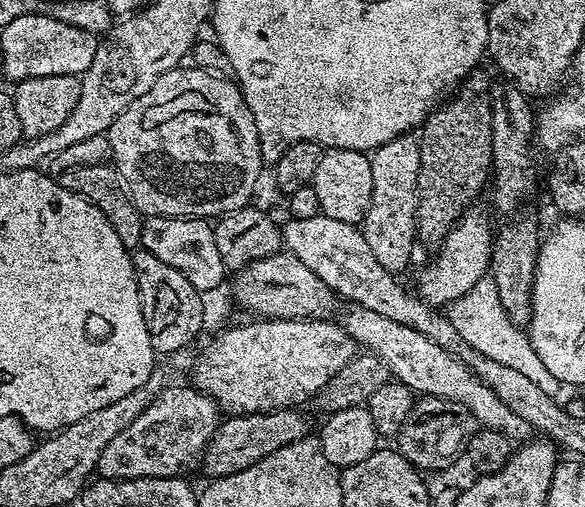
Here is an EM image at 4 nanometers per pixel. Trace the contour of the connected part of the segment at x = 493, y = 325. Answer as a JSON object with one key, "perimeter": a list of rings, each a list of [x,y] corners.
{"perimeter":[[[489,277],[476,281],[472,289],[468,289],[459,299],[452,301],[448,305],[448,318],[460,333],[460,337],[474,351],[478,351],[484,357],[492,357],[492,361],[500,361],[500,365],[508,365],[511,369],[516,369],[519,373],[524,373],[524,377],[529,377],[533,383],[544,393],[557,396],[560,384],[552,373],[548,373],[544,361],[536,357],[536,349],[532,349],[529,338],[524,337],[521,326],[515,325],[504,313],[504,305],[500,305],[500,297],[496,294],[496,285]]]}

